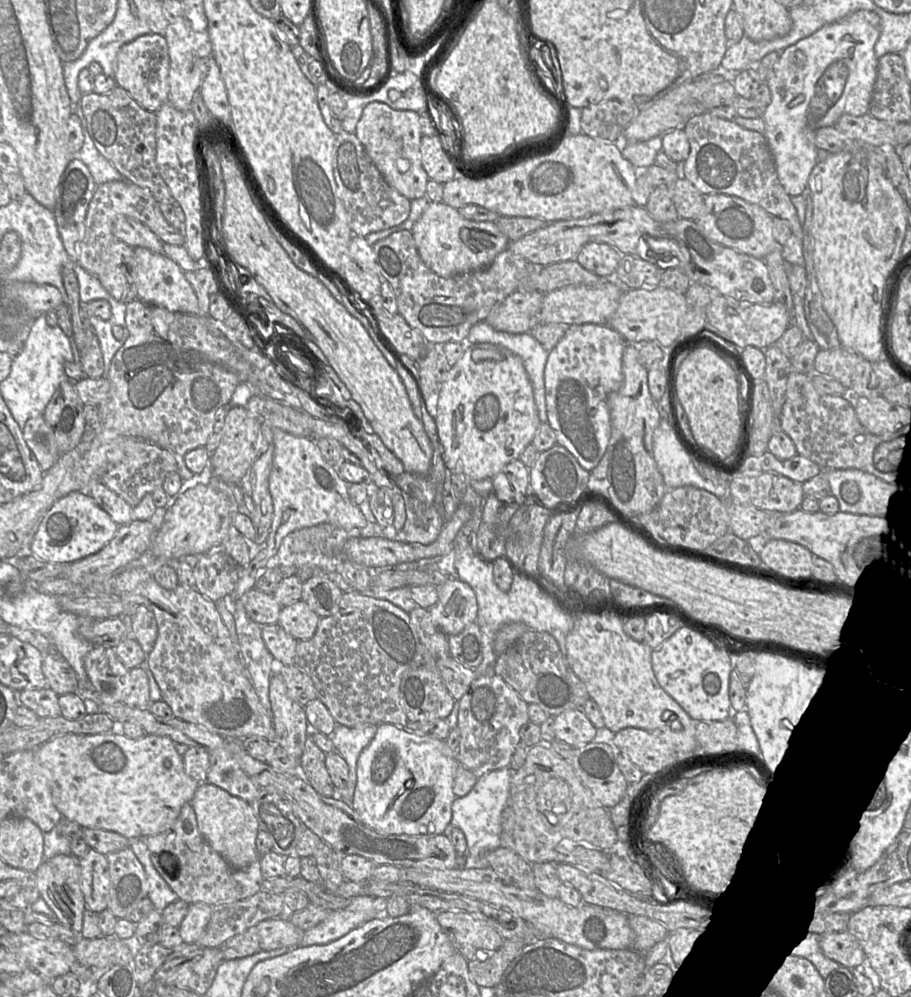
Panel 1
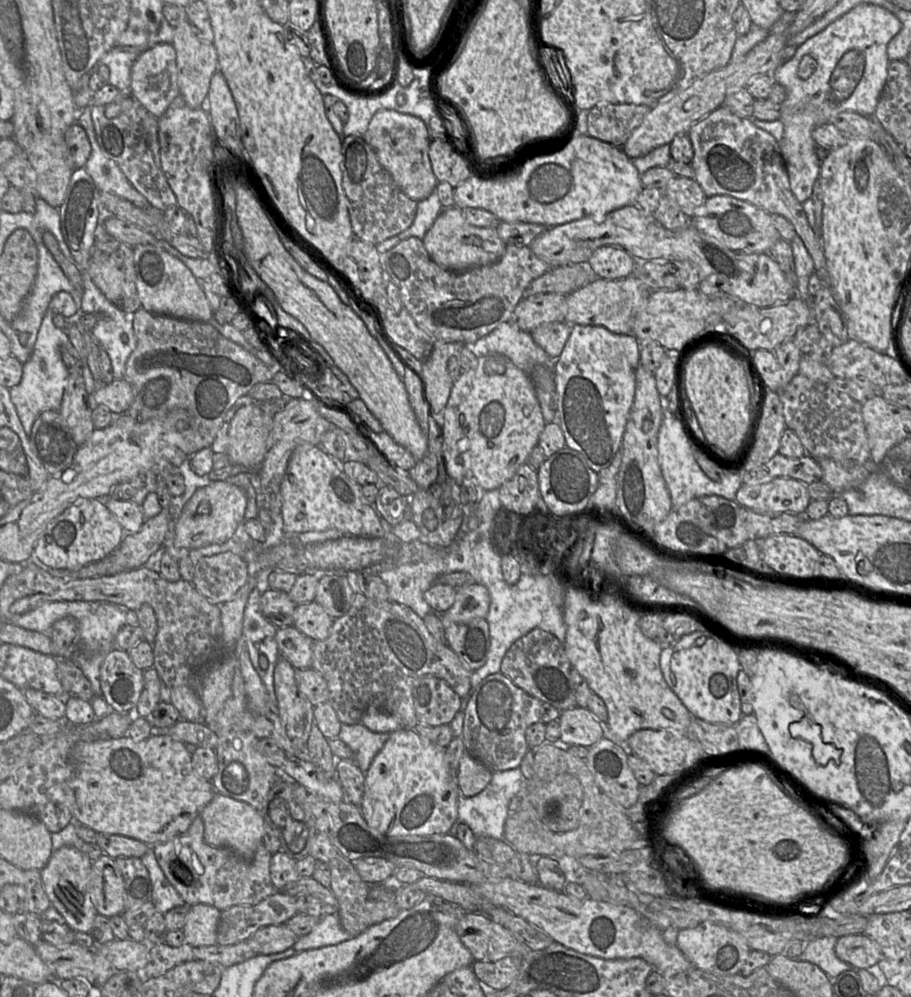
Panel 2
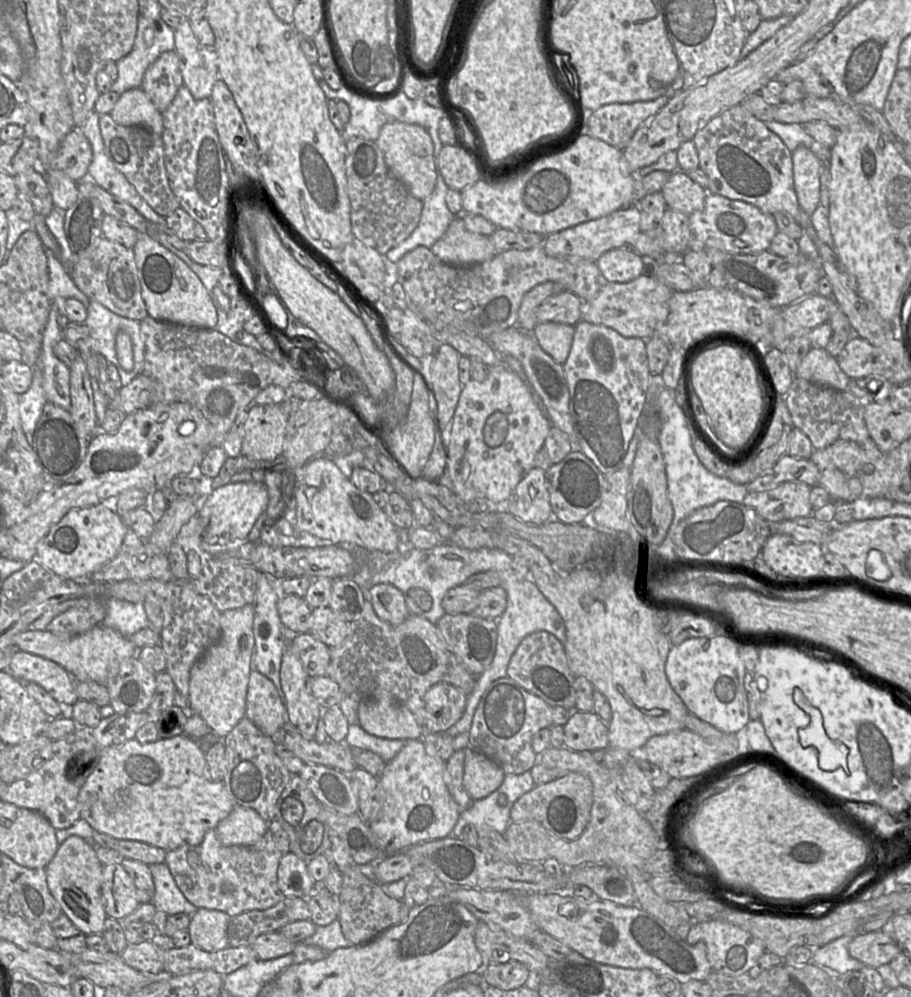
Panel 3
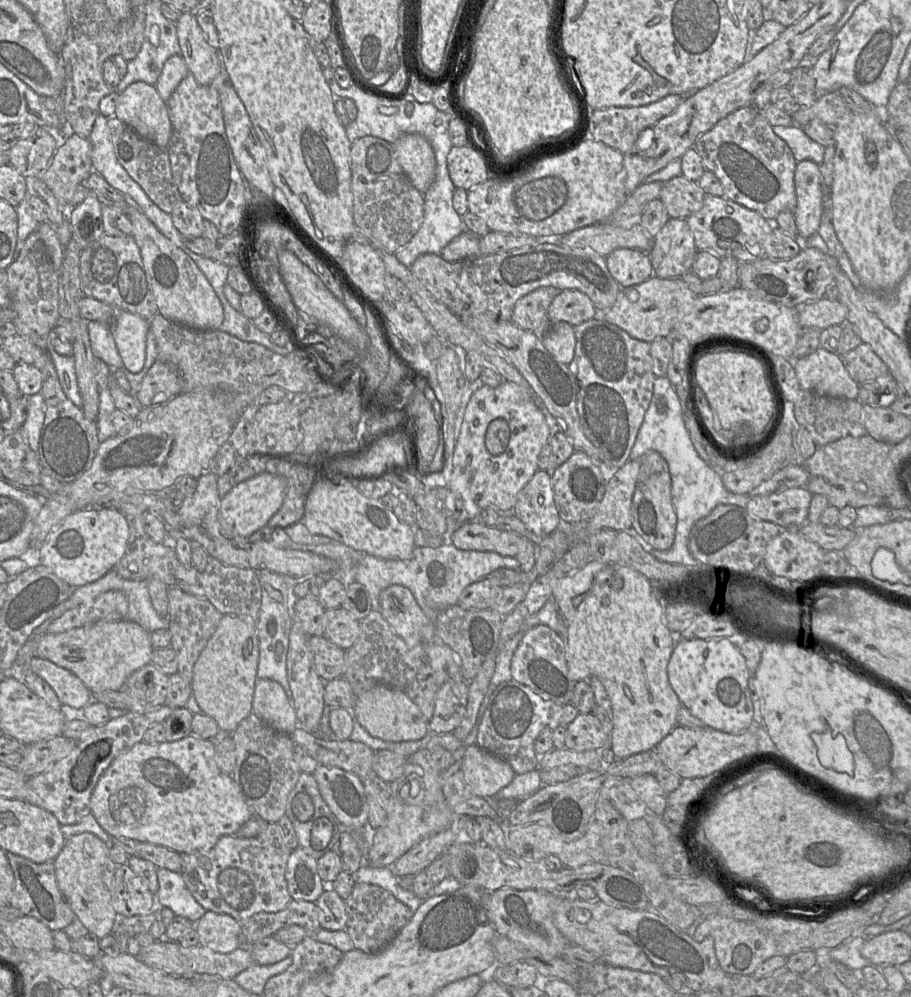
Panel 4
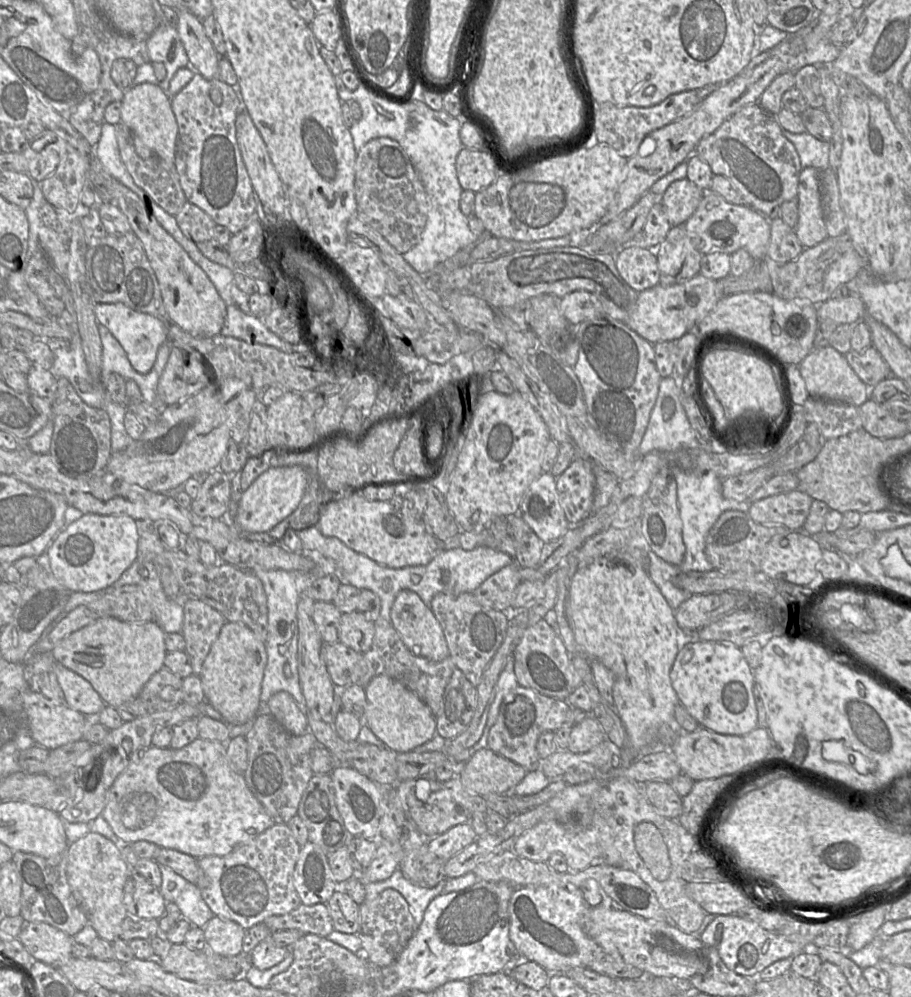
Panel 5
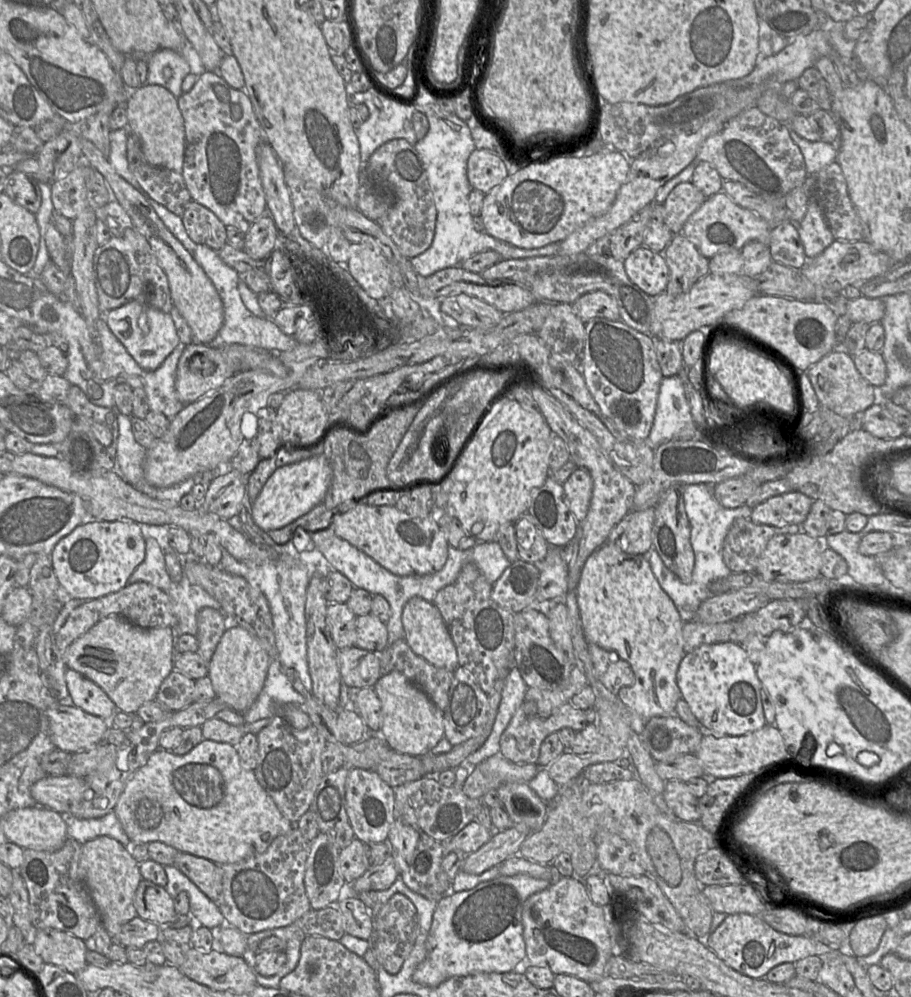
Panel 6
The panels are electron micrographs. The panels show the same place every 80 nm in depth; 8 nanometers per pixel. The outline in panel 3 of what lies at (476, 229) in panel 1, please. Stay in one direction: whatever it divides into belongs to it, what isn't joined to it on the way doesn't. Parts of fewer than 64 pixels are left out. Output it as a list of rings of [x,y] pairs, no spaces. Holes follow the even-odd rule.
[[[455,216],[445,234],[432,246],[431,251],[443,262],[453,266],[470,266],[491,259],[497,254],[489,236],[469,231],[461,218]]]

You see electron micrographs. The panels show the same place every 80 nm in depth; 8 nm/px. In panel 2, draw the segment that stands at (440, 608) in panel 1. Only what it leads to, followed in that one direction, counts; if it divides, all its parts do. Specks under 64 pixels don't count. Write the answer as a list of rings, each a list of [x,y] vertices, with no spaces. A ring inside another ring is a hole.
[[[472,584],[456,590],[453,605],[444,613],[439,614],[443,621],[467,623],[484,619],[490,606],[490,594],[482,584]]]

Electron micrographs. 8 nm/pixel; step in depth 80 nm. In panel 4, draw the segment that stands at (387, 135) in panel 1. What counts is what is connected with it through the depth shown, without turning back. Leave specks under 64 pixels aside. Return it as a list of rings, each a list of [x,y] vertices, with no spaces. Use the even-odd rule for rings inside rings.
[[[402,135],[393,143],[398,161],[414,187],[422,194],[436,176],[436,158],[429,141],[422,135]]]

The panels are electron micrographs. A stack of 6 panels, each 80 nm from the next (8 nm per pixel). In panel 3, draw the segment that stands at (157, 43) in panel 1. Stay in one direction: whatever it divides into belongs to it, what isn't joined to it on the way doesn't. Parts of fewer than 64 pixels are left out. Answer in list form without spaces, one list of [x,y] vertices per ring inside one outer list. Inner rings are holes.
[[[170,50],[163,52],[147,68],[140,87],[157,110],[163,113],[182,85],[178,54],[175,50]]]

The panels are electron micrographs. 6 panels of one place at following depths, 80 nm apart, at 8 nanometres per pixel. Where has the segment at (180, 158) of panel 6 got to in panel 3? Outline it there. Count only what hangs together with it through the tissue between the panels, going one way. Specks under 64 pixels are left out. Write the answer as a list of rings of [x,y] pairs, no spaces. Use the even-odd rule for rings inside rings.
[[[141,87],[120,94],[110,115],[120,125],[141,126],[152,134],[162,135],[162,113],[157,110]]]

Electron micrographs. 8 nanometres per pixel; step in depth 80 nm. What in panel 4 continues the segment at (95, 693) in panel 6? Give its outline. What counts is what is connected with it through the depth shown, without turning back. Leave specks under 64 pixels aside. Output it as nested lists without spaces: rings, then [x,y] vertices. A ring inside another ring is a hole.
[[[33,657],[28,668],[49,684],[62,706],[81,710],[93,701],[92,691],[77,676],[52,661]]]

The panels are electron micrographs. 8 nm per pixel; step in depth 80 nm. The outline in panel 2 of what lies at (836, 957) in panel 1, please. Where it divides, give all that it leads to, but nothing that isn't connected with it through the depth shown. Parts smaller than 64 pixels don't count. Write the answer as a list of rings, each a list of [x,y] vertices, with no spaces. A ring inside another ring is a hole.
[[[864,934],[839,937],[835,945],[835,953],[839,959],[856,969],[874,966],[882,958],[881,946]]]

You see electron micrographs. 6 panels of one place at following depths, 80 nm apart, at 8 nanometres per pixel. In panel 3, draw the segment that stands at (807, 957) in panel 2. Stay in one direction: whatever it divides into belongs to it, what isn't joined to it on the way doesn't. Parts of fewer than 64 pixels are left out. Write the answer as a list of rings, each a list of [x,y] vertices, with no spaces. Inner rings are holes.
[[[845,935],[823,946],[813,949],[811,962],[827,966],[842,975],[848,971],[859,971],[864,964],[850,956],[848,946],[855,935]]]

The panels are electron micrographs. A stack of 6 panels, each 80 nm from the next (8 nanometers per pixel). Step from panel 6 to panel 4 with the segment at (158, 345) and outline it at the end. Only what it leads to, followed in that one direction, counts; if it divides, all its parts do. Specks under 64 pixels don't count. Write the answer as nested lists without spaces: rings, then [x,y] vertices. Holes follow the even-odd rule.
[[[90,297],[82,298],[78,307],[86,320],[98,321],[109,327],[124,367],[131,373],[139,373],[146,359],[149,321]]]

